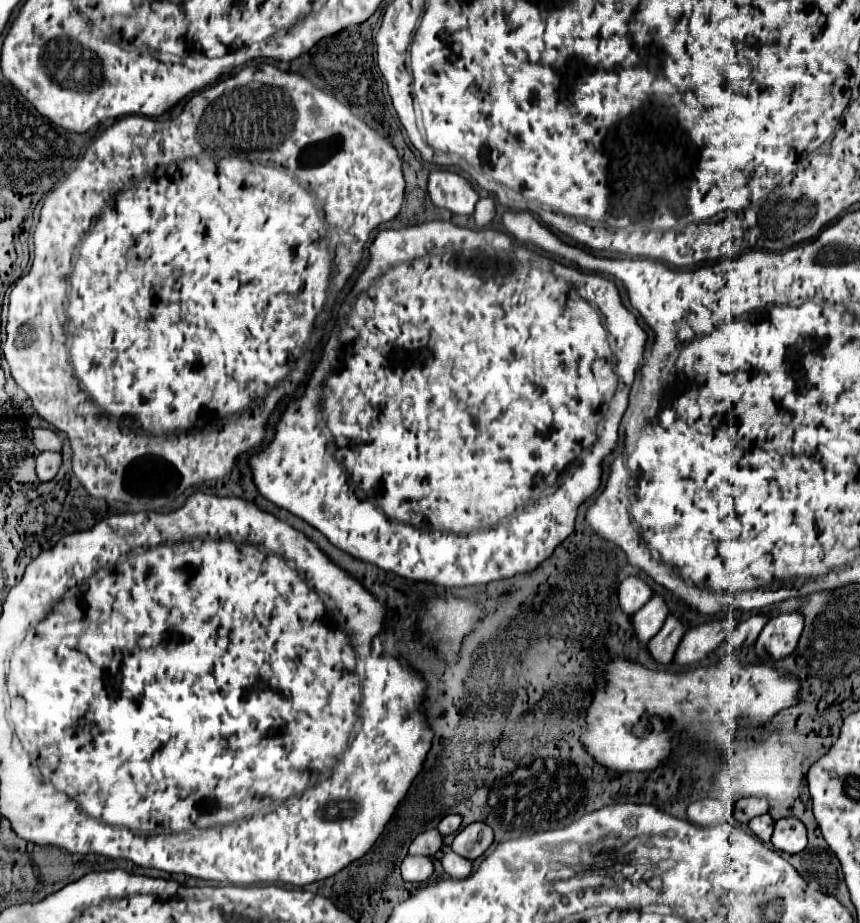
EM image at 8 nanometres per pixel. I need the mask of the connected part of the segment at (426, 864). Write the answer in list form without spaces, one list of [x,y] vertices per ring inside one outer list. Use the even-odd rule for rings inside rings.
[[[406,856],[400,870],[406,882],[424,882],[434,872],[434,864],[430,856]]]

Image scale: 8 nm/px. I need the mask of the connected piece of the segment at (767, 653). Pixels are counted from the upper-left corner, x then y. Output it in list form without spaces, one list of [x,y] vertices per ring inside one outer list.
[[[784,612],[770,618],[756,640],[756,654],[762,660],[778,660],[788,656],[798,644],[802,626],[804,616],[800,612]]]

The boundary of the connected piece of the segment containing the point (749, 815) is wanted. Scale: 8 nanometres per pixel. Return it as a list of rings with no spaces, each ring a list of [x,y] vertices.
[[[742,798],[736,802],[736,808],[734,808],[734,818],[740,822],[740,824],[746,824],[750,822],[752,818],[760,816],[760,814],[766,814],[768,812],[768,802],[766,798]]]

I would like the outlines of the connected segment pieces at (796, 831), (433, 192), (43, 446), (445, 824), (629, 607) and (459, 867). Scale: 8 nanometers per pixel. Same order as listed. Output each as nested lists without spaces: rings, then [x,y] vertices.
[[[780,818],[776,820],[774,834],[772,834],[772,846],[786,854],[798,854],[806,848],[806,828],[798,818]]]
[[[432,170],[428,178],[428,194],[432,202],[440,208],[448,208],[454,214],[472,214],[478,192],[470,186],[466,178],[450,170]]]
[[[36,428],[34,430],[34,446],[44,452],[44,450],[54,450],[60,452],[62,450],[62,438],[48,428]]]
[[[450,814],[450,816],[446,816],[446,818],[438,824],[438,830],[440,830],[442,836],[452,834],[452,832],[458,832],[460,822],[462,822],[462,816],[458,816],[458,814]]]
[[[640,576],[624,578],[618,588],[620,606],[628,616],[632,616],[638,608],[642,608],[650,600],[650,596],[652,596],[652,590]]]
[[[448,852],[444,858],[442,858],[442,866],[444,870],[452,876],[452,878],[466,878],[470,876],[472,872],[472,862],[468,858],[462,858],[460,854],[456,852]]]

